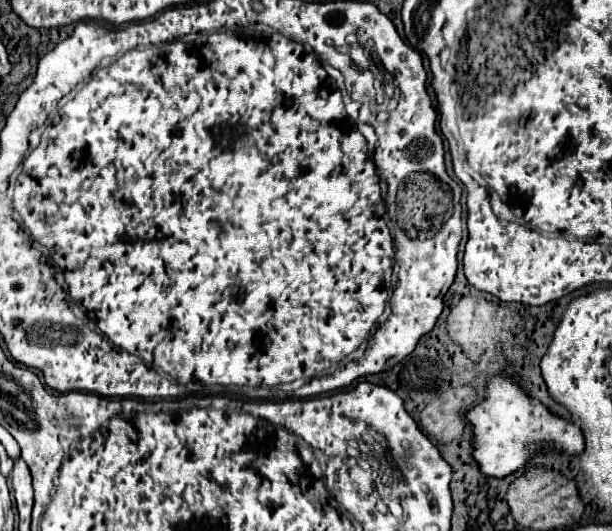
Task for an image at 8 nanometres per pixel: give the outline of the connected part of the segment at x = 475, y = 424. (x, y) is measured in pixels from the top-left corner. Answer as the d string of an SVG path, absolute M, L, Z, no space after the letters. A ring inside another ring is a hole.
M496 375L486 383L486 399L466 413L472 425L474 459L480 463L480 471L490 477L504 477L524 467L526 461L546 443L554 443L564 453L580 453L584 449L582 431L552 415L544 405L534 403L512 377Z

